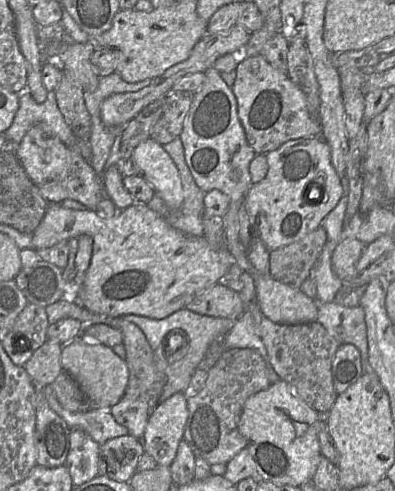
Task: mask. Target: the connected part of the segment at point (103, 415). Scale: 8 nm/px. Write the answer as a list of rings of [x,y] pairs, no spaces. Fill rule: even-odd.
[[[52,384],[43,387],[43,393],[50,408],[66,422],[69,428],[83,430],[100,446],[110,439],[128,435],[127,428],[115,420],[109,409],[70,412],[58,402]]]

